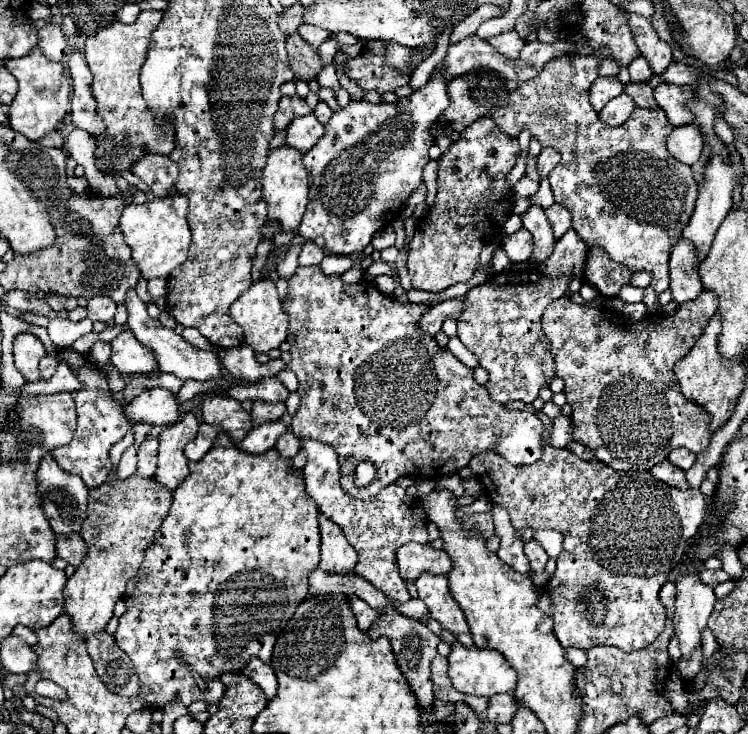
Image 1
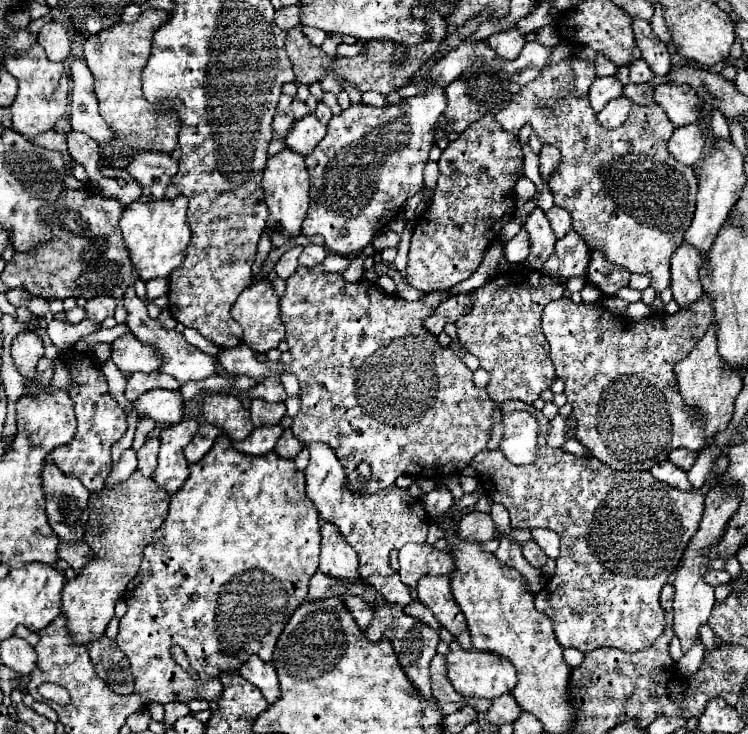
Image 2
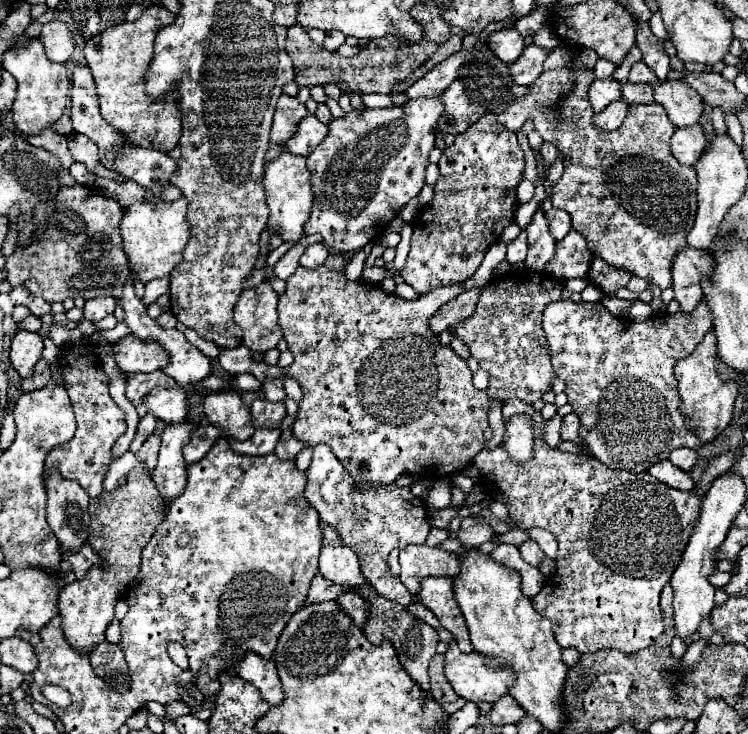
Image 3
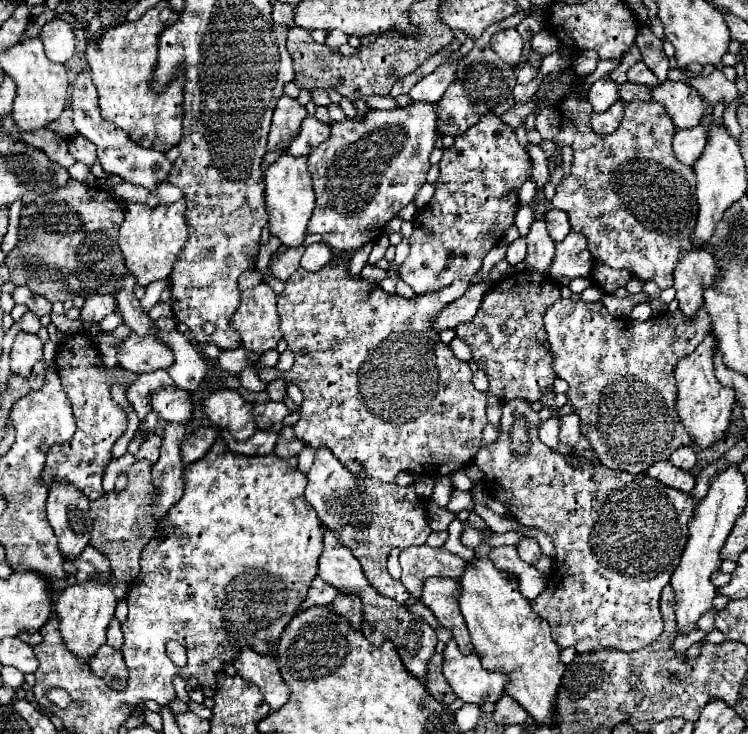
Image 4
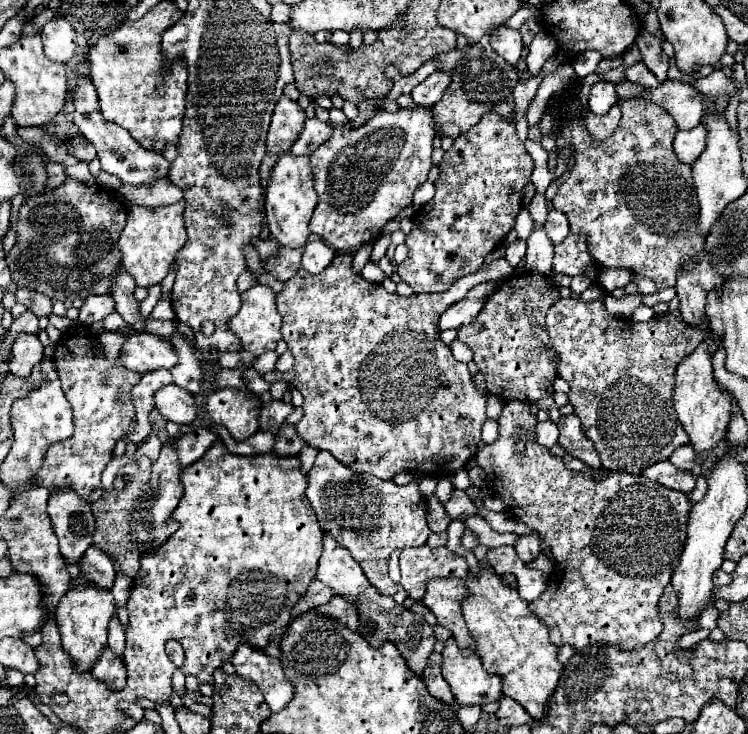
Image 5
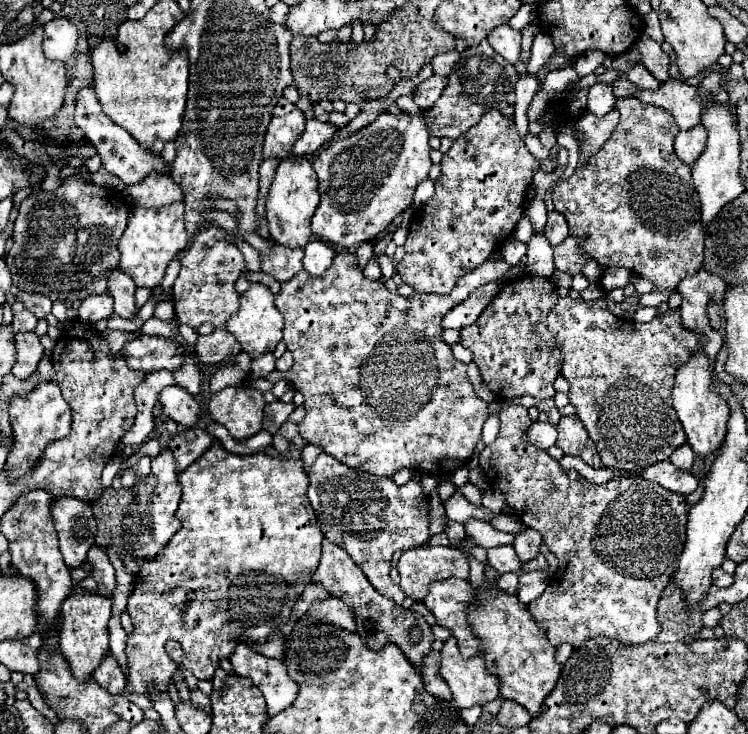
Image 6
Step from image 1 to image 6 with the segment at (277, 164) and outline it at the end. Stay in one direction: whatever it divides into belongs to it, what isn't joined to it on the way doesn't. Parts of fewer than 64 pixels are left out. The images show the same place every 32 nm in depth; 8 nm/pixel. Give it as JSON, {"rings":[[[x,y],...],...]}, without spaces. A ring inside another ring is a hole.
{"rings":[[[286,156],[280,160],[266,198],[266,220],[274,242],[288,248],[304,248],[308,244],[312,234],[310,218],[320,202],[316,186],[316,174],[312,172],[310,160],[306,156]]]}

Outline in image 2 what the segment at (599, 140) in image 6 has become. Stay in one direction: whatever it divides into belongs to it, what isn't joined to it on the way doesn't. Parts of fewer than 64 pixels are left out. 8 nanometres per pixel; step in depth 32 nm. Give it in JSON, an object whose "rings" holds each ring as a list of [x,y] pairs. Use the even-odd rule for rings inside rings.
{"rings":[[[620,96],[620,98],[614,98],[612,102],[608,102],[604,106],[604,110],[598,114],[598,122],[606,128],[616,128],[620,124],[624,124],[624,120],[628,118],[632,110],[632,100],[626,98],[626,96]]]}

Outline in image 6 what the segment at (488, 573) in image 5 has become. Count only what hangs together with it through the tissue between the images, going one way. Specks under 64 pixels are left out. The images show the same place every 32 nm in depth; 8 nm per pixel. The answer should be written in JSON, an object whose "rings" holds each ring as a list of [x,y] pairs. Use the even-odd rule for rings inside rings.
{"rings":[[[484,576],[482,588],[474,588],[474,592],[476,596],[466,610],[466,618],[474,636],[480,640],[480,654],[488,664],[488,672],[500,678],[502,698],[522,704],[530,716],[536,718],[562,670],[556,662],[556,648],[548,642],[546,632],[532,618],[526,604],[522,604],[516,594],[500,590],[496,578]]]}

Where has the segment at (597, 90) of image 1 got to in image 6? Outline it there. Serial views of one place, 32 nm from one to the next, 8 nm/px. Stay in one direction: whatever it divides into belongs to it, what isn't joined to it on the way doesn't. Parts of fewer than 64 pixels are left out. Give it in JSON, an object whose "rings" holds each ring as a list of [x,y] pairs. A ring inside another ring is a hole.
{"rings":[[[594,84],[588,92],[588,112],[596,116],[604,116],[614,108],[616,96],[612,92],[612,84]]]}

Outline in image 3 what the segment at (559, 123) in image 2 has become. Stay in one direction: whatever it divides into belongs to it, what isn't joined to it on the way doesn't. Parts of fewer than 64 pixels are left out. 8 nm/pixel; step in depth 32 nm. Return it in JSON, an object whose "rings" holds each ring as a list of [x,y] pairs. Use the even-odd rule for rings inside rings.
{"rings":[[[568,62],[566,66],[546,70],[526,88],[526,94],[516,98],[502,114],[498,122],[510,130],[518,132],[526,120],[534,122],[534,130],[542,136],[544,142],[552,142],[564,156],[564,172],[556,184],[552,184],[552,204],[566,210],[572,216],[572,228],[580,232],[588,248],[594,254],[600,254],[608,264],[624,268],[630,274],[650,278],[660,290],[672,284],[670,264],[676,256],[676,248],[686,244],[684,232],[692,228],[696,214],[696,172],[694,168],[682,166],[670,152],[670,138],[674,134],[674,124],[668,120],[660,104],[632,104],[624,124],[614,132],[602,132],[594,126],[594,110],[588,100],[588,88],[594,80],[594,70],[582,66],[580,62]],[[558,80],[566,80],[560,98],[558,98]]]}

